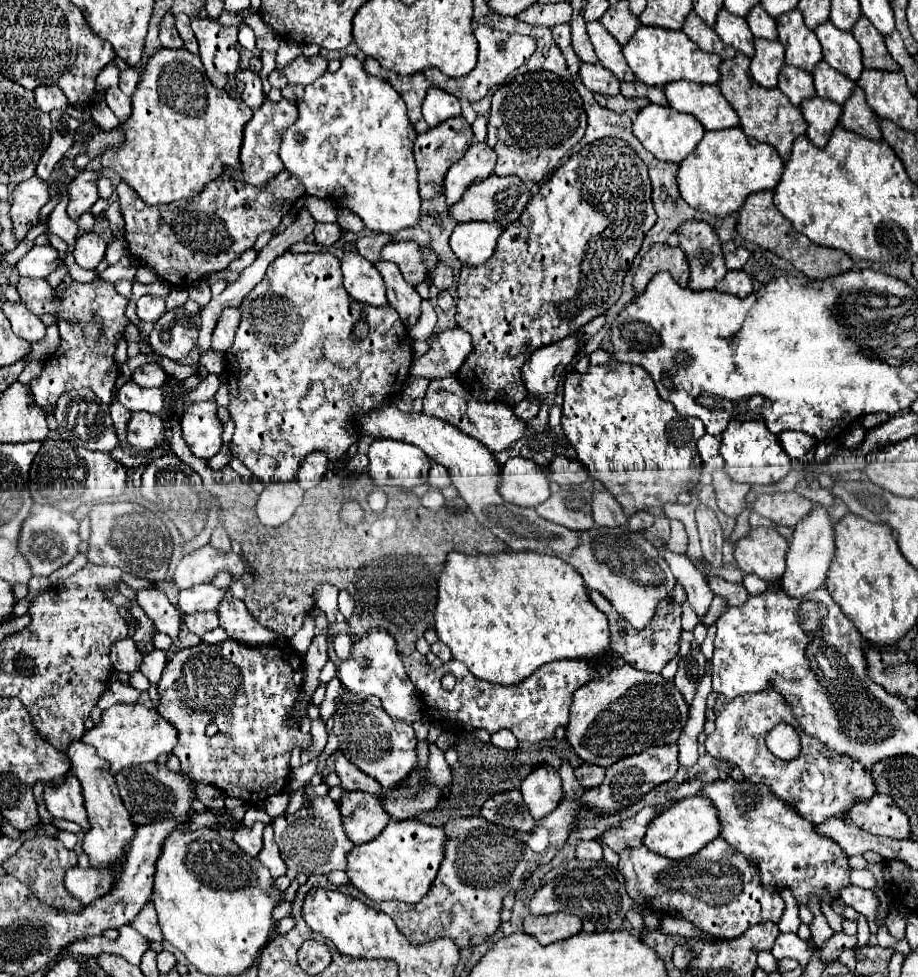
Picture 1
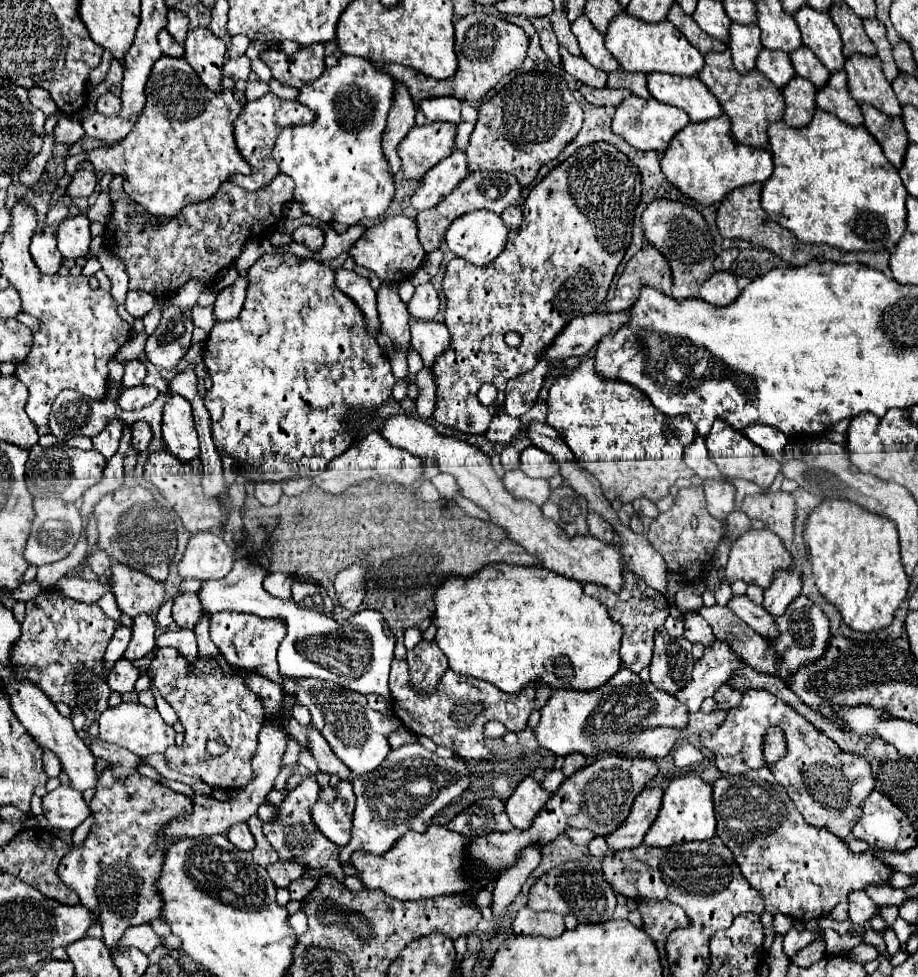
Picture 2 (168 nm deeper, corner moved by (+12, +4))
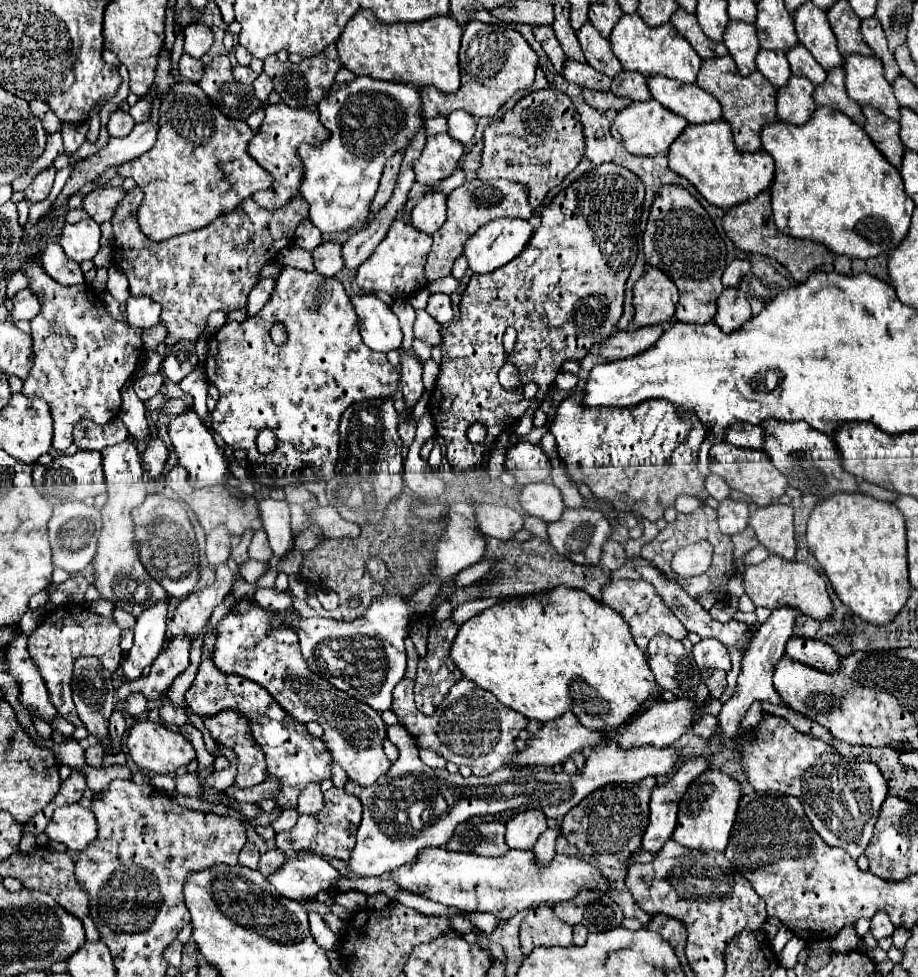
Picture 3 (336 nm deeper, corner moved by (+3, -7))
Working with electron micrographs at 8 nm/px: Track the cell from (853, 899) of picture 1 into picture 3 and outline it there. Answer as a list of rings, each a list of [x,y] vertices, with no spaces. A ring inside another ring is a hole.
[[[874,915],[872,919],[872,927],[870,927],[870,933],[876,937],[876,939],[882,939],[882,937],[890,937],[894,933],[894,925],[890,921],[888,915]]]

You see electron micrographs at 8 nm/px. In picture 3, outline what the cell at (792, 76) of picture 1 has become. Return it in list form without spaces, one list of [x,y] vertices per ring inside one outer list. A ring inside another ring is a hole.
[[[760,49],[756,55],[756,67],[758,71],[774,85],[774,87],[782,87],[786,85],[790,73],[790,65],[786,61],[786,55],[782,51],[768,51],[768,49]]]

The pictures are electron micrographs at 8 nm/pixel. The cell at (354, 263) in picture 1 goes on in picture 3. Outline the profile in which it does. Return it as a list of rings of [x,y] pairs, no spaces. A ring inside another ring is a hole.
[[[374,295],[352,297],[352,305],[360,319],[360,333],[372,351],[390,353],[402,345],[402,329],[392,309]]]

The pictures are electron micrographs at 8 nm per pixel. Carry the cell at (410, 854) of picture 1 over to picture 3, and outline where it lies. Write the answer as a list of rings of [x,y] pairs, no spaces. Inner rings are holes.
[[[442,847],[426,849],[412,863],[392,871],[392,879],[410,893],[420,893],[432,901],[456,907],[460,911],[486,911],[498,921],[512,919],[518,911],[538,903],[556,905],[574,899],[582,891],[612,893],[610,881],[590,863],[580,857],[556,853],[554,859],[538,867],[534,851],[508,851],[502,857],[480,857],[470,853],[454,853]]]

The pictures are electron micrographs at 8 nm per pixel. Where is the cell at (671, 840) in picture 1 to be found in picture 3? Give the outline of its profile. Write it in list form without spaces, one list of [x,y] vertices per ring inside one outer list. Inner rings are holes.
[[[710,769],[702,773],[688,787],[686,795],[680,801],[678,825],[672,839],[676,843],[682,843],[684,847],[696,847],[700,851],[724,851],[730,839],[732,825],[736,821],[740,799],[742,799],[742,787],[734,777],[718,769]]]

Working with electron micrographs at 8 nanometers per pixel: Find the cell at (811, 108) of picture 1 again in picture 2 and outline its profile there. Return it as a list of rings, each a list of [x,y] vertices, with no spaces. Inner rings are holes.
[[[795,76],[783,88],[783,98],[787,106],[783,122],[793,128],[807,126],[815,114],[815,96],[817,96],[817,88],[809,80]]]

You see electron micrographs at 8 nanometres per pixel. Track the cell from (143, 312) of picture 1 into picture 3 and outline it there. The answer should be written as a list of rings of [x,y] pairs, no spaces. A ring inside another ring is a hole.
[[[130,297],[126,309],[126,319],[132,327],[148,329],[152,325],[160,323],[160,305],[152,301],[150,297]]]

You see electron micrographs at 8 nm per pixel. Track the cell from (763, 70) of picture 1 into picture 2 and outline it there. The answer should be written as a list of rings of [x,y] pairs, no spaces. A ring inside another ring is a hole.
[[[731,24],[731,38],[729,38],[729,50],[733,54],[733,66],[739,74],[751,72],[755,68],[757,56],[763,50],[763,44],[759,40],[759,28],[755,24],[743,26],[743,24]]]

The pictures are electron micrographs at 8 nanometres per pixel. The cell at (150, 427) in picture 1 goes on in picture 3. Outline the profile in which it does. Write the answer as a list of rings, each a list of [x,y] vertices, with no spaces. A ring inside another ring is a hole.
[[[152,439],[142,455],[142,465],[144,465],[144,471],[150,475],[152,481],[158,481],[162,471],[164,471],[164,463],[168,461],[168,447],[164,445],[162,439]]]

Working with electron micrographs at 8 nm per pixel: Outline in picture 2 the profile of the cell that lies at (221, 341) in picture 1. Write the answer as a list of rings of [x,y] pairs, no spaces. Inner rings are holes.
[[[239,276],[235,284],[231,284],[229,288],[217,294],[217,300],[213,306],[213,316],[217,322],[233,320],[239,316],[245,302],[245,288],[247,288],[247,278]]]

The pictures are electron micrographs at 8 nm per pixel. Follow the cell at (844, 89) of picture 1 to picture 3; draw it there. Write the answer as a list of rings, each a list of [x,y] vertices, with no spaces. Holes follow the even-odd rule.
[[[798,43],[790,51],[786,51],[786,59],[788,59],[794,75],[808,77],[814,85],[818,85],[826,79],[826,71],[820,67],[820,63],[810,55],[810,51],[804,45]]]

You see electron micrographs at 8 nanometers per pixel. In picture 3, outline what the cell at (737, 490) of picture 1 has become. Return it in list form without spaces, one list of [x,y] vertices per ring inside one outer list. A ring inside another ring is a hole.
[[[724,499],[718,507],[718,525],[724,535],[742,533],[748,527],[748,503]]]

